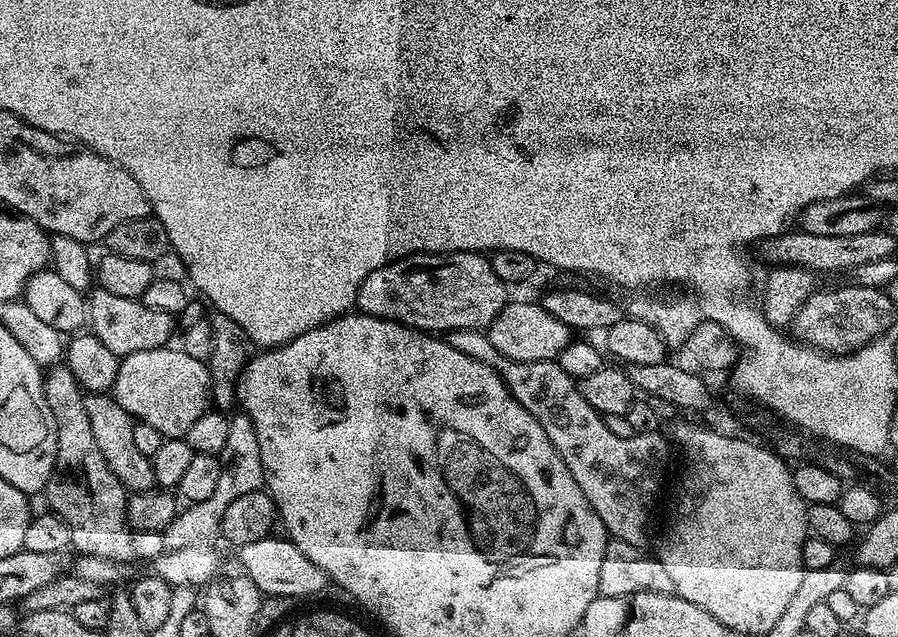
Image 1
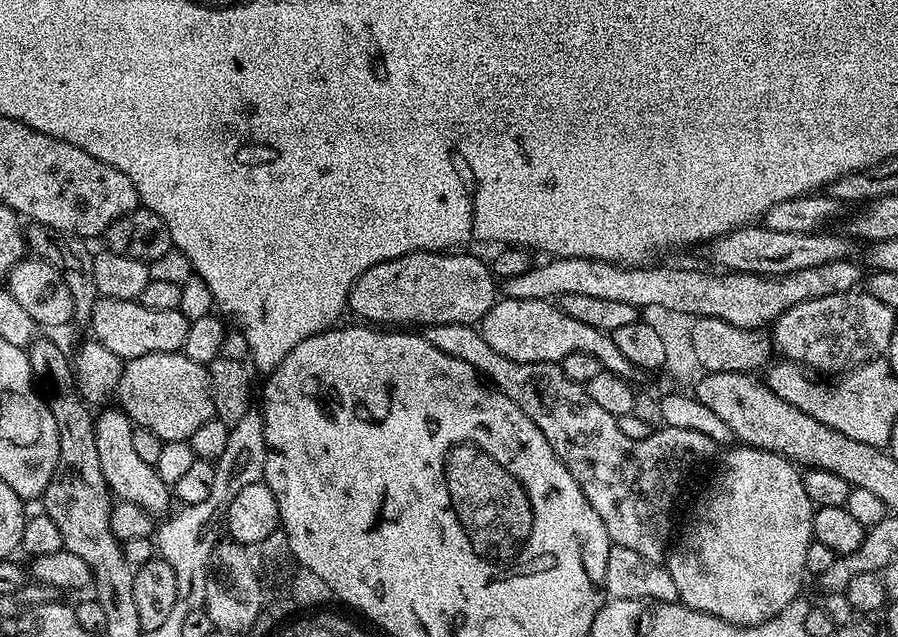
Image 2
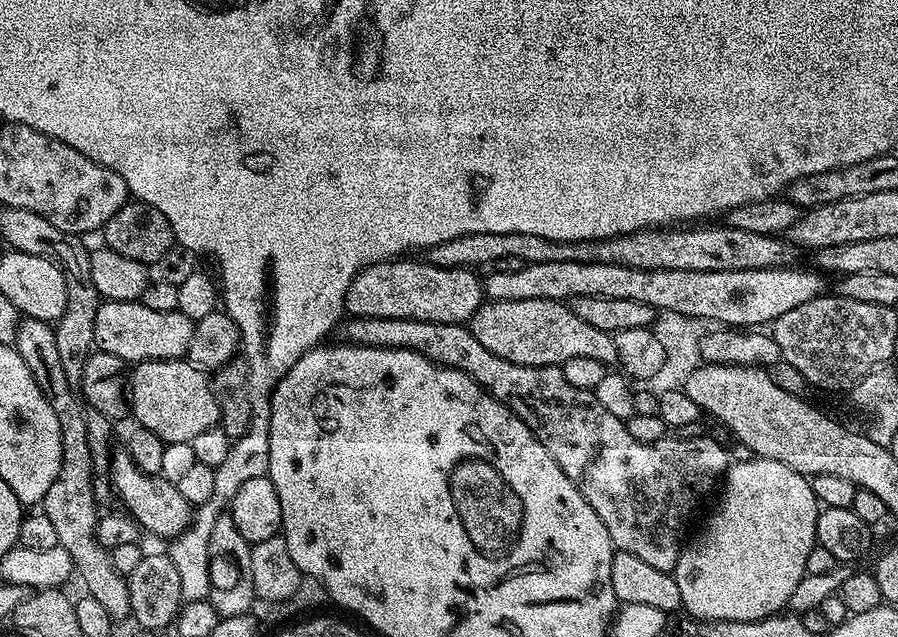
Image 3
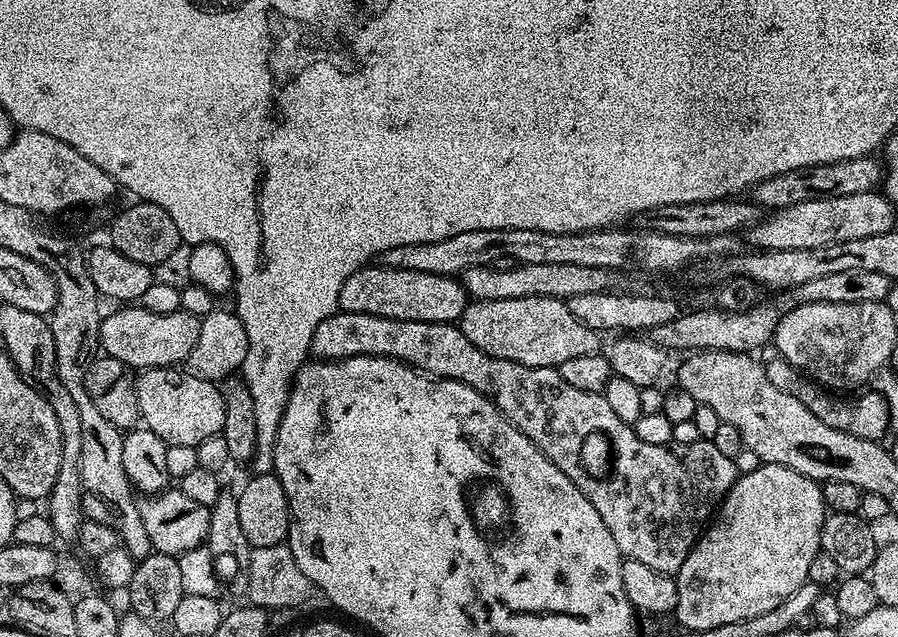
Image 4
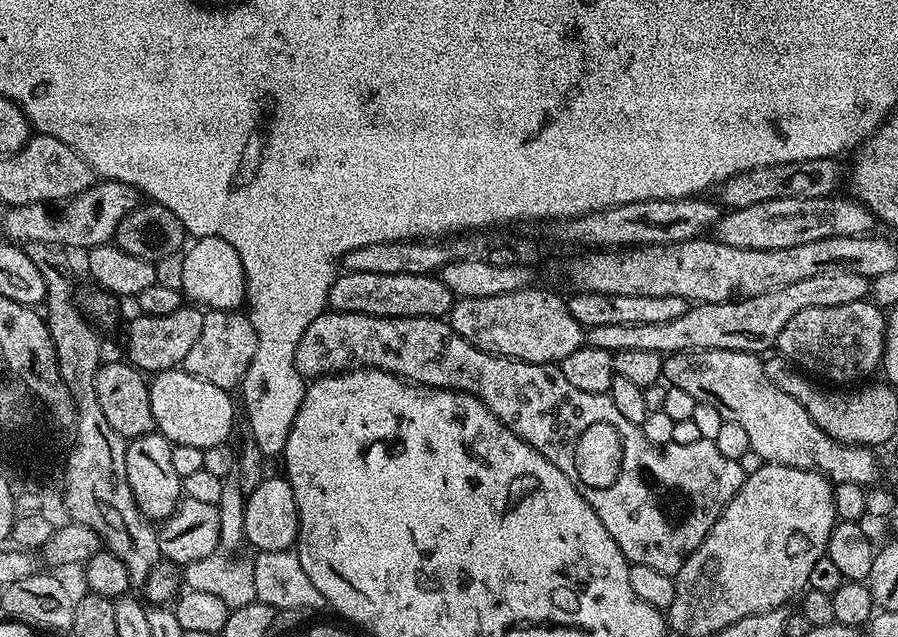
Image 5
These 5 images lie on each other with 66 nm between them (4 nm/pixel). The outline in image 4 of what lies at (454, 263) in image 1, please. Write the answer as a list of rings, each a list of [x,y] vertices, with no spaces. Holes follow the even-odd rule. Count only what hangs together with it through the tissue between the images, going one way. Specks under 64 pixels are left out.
[[[365,266],[342,282],[338,302],[339,311],[350,314],[374,314],[378,318],[398,318],[406,322],[456,324],[470,303],[470,297],[463,283],[454,276],[422,274],[422,270]]]

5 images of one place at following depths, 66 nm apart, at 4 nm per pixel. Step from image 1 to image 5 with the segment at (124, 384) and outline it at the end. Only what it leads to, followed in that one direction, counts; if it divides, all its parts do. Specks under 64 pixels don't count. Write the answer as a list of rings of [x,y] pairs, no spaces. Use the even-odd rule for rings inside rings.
[[[183,367],[171,368],[165,372],[155,373],[151,377],[150,383],[148,385],[148,393],[150,394],[150,414],[154,414],[154,422],[156,423],[155,431],[161,432],[170,443],[181,444],[182,446],[198,446],[199,448],[205,449],[210,446],[218,446],[219,444],[227,444],[233,438],[232,427],[236,424],[236,410],[238,414],[238,408],[232,405],[232,395],[233,393],[227,388],[219,388],[218,386],[213,386],[211,382],[202,382],[202,378],[194,378],[194,374],[185,372]]]

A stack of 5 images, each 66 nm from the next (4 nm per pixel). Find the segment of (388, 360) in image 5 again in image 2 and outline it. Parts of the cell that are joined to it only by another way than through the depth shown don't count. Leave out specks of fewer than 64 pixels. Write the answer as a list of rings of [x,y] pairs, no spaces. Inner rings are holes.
[[[434,324],[427,329],[426,337],[430,346],[436,346],[438,350],[442,350],[442,354],[450,354],[450,358],[462,358],[462,362],[470,362],[470,366],[474,366],[474,370],[485,381],[491,382],[499,392],[506,394],[506,398],[510,398],[510,402],[514,402],[514,406],[518,406],[518,410],[522,410],[522,414],[526,414],[526,418],[530,418],[530,422],[534,422],[534,426],[538,426],[538,430],[546,434],[546,442],[550,442],[554,454],[558,454],[566,470],[570,470],[582,494],[586,494],[590,506],[594,506],[598,518],[602,518],[602,526],[606,526],[606,534],[613,544],[635,550],[647,560],[660,562],[665,559],[673,539],[672,511],[684,488],[684,479],[695,464],[717,455],[718,445],[711,438],[698,430],[665,426],[657,427],[644,441],[626,438],[618,430],[616,417],[606,414],[606,410],[602,410],[602,406],[598,406],[598,402],[590,398],[585,385],[566,378],[559,364],[514,362],[510,358],[502,358],[502,354],[490,350],[479,327],[470,324]]]

